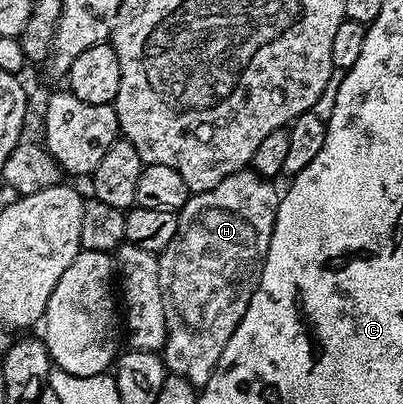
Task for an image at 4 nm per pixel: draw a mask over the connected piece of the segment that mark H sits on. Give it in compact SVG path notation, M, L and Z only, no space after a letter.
M246 168L238 170L234 175L230 175L226 179L222 179L222 183L218 183L218 187L210 187L210 191L191 194L178 214L180 222L178 223L175 241L171 241L163 253L159 254L160 286L164 288L164 299L168 304L168 333L164 337L164 348L162 350L164 368L168 373L173 373L182 379L186 379L191 385L202 387L210 379L218 359L222 359L222 351L226 351L226 343L230 343L230 335L234 335L238 323L242 323L242 315L246 315L246 307L250 303L253 291L256 290L256 284L260 281L260 272L268 254L270 235L274 231L274 223L276 222L282 196L281 190L279 188L276 190L272 185L275 184L271 180L261 177L259 173L251 168Z

